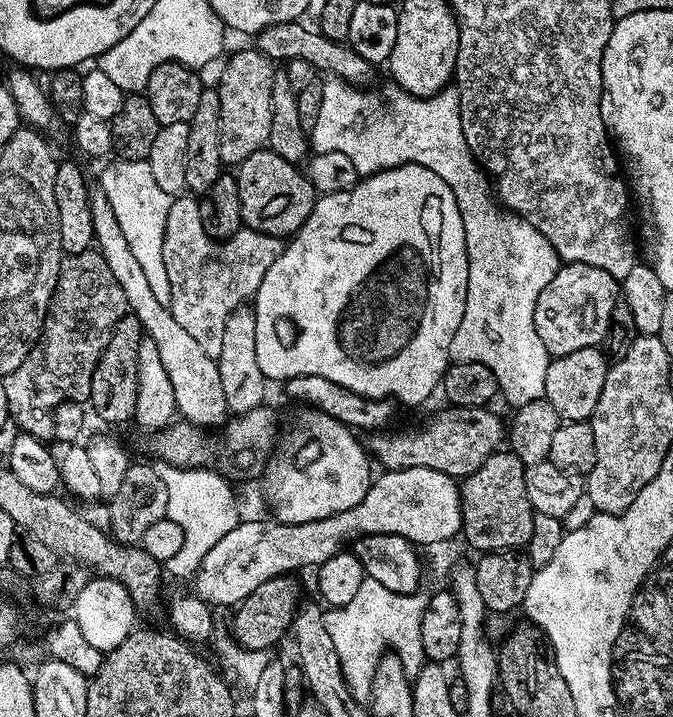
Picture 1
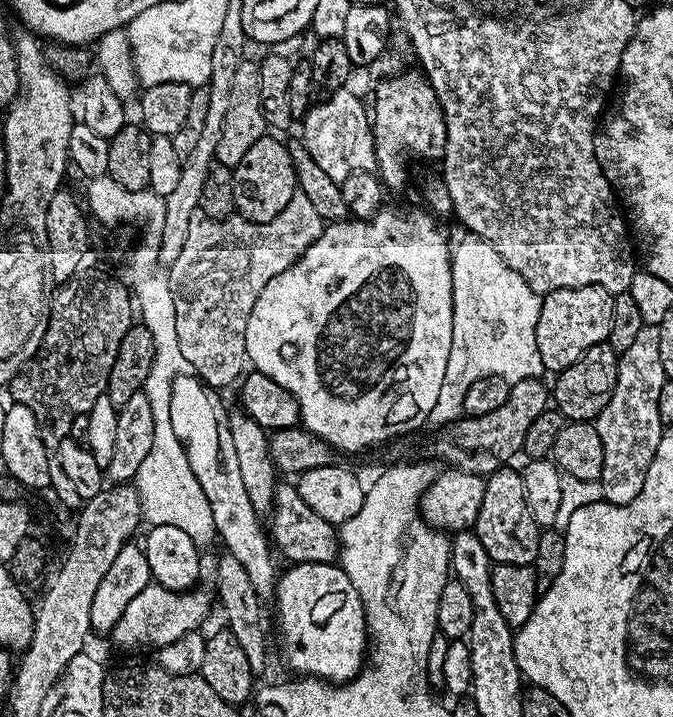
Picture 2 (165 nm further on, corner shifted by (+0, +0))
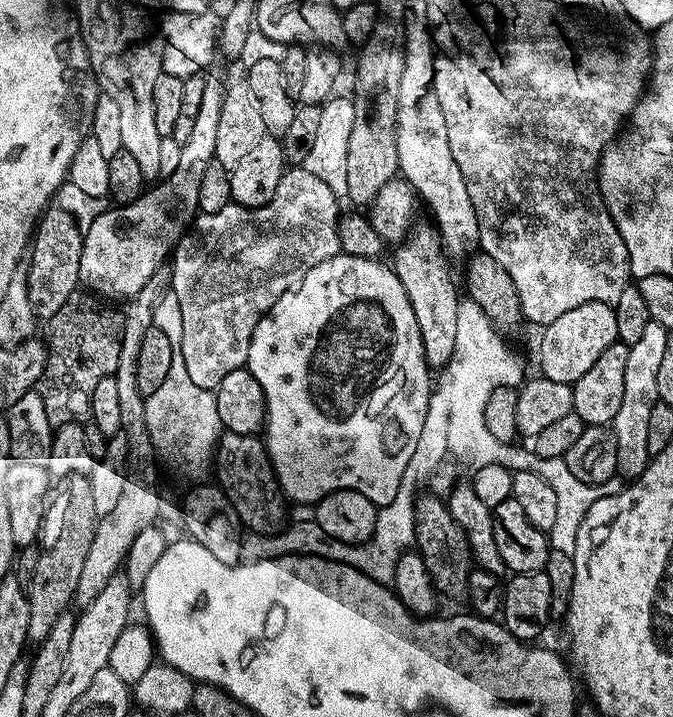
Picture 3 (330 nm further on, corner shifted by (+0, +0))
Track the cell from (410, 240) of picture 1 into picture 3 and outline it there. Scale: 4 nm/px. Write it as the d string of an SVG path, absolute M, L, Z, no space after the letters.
M343 254L330 258L309 272L304 273L298 287L278 298L274 306L258 322L254 330L254 338L250 346L248 363L249 372L258 378L258 386L262 386L266 398L266 447L268 458L272 461L272 473L280 491L289 501L296 504L315 505L317 501L325 500L331 492L357 492L384 510L397 503L396 495L400 489L400 481L406 474L406 466L410 458L414 458L414 450L418 446L418 438L424 436L422 422L426 422L426 410L432 397L434 387L433 377L424 358L422 334L418 330L418 318L414 316L414 306L410 306L410 298L391 267L388 268L379 259L367 260L361 256L345 256Z

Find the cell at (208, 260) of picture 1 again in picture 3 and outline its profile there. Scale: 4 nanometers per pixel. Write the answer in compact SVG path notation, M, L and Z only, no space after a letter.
M292 166L285 171L281 181L278 182L278 188L274 192L273 198L261 208L244 208L240 204L230 203L217 212L205 212L197 215L194 223L185 231L180 243L176 245L170 257L172 268L171 295L176 297L178 306L182 310L182 342L178 349L182 352L187 373L190 374L190 380L195 385L215 390L222 382L222 378L226 378L226 374L230 374L230 370L245 367L248 363L254 330L262 317L272 309L274 302L278 302L278 298L282 294L293 291L299 285L304 273L309 272L311 268L341 255L338 226L340 225L342 209L336 204L339 204L338 197L334 194L334 190L330 190L330 186L326 186L326 182L322 182L322 178L310 174L310 170L306 170L302 166Z

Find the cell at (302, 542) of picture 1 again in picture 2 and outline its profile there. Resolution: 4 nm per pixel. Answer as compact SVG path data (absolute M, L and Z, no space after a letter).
M155 582L148 584L146 589L126 606L125 613L118 618L110 634L110 640L120 648L155 649L170 642L178 642L182 634L197 631L201 627L200 623L209 616L212 604L214 608L213 593L209 589L208 591L198 589L176 592Z

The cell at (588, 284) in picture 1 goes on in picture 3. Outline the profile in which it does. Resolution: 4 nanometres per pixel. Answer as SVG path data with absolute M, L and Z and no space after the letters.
M586 302L586 306L574 306L574 310L554 318L554 322L543 325L540 336L539 371L550 382L574 385L594 362L598 362L606 346L617 343L618 318L613 305L606 302Z

